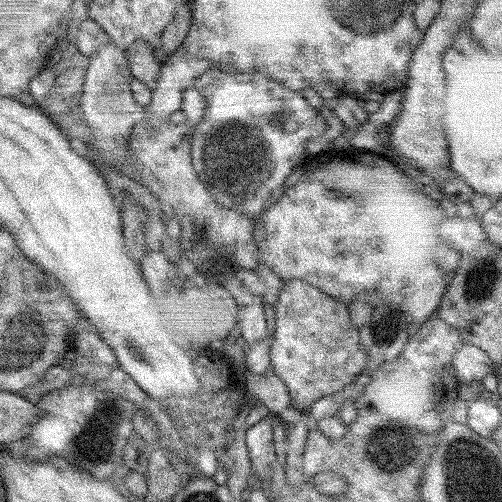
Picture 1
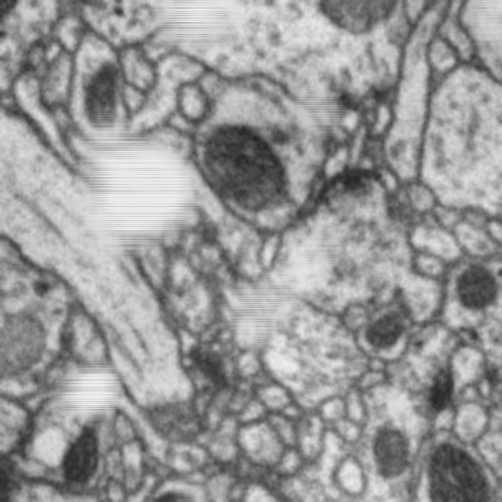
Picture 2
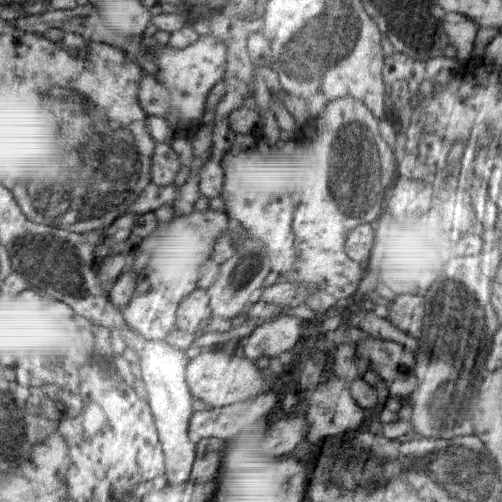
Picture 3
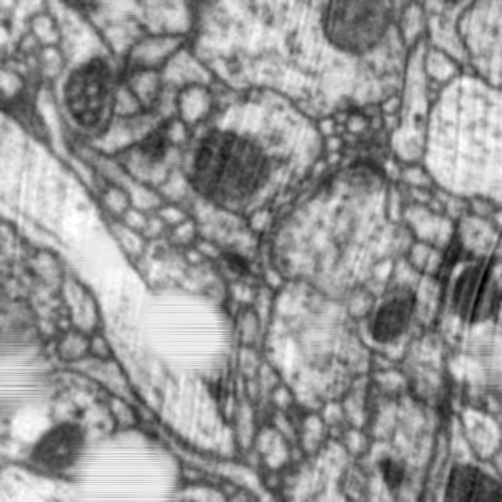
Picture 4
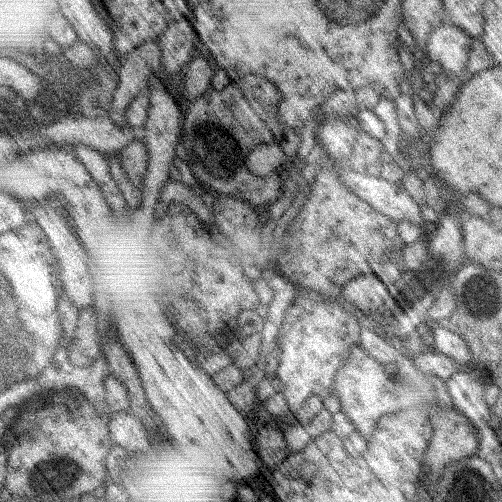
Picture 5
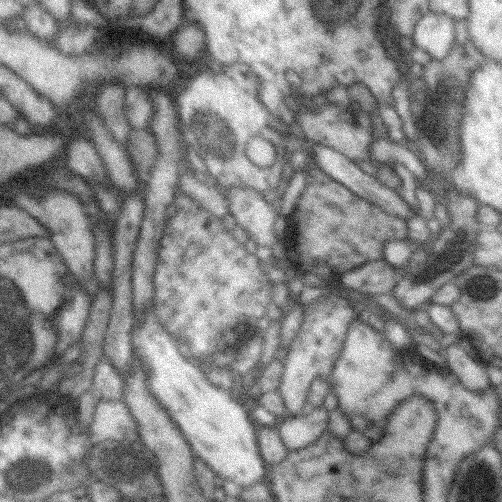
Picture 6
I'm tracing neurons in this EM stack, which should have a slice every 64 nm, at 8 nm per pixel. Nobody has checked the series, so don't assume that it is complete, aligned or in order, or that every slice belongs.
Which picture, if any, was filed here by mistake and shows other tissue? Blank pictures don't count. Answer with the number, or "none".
3

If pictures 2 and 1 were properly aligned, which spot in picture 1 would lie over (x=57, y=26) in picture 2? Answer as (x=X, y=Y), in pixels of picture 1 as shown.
(x=73, y=29)

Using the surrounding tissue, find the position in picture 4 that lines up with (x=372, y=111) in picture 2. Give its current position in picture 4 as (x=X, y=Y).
(x=375, y=117)

